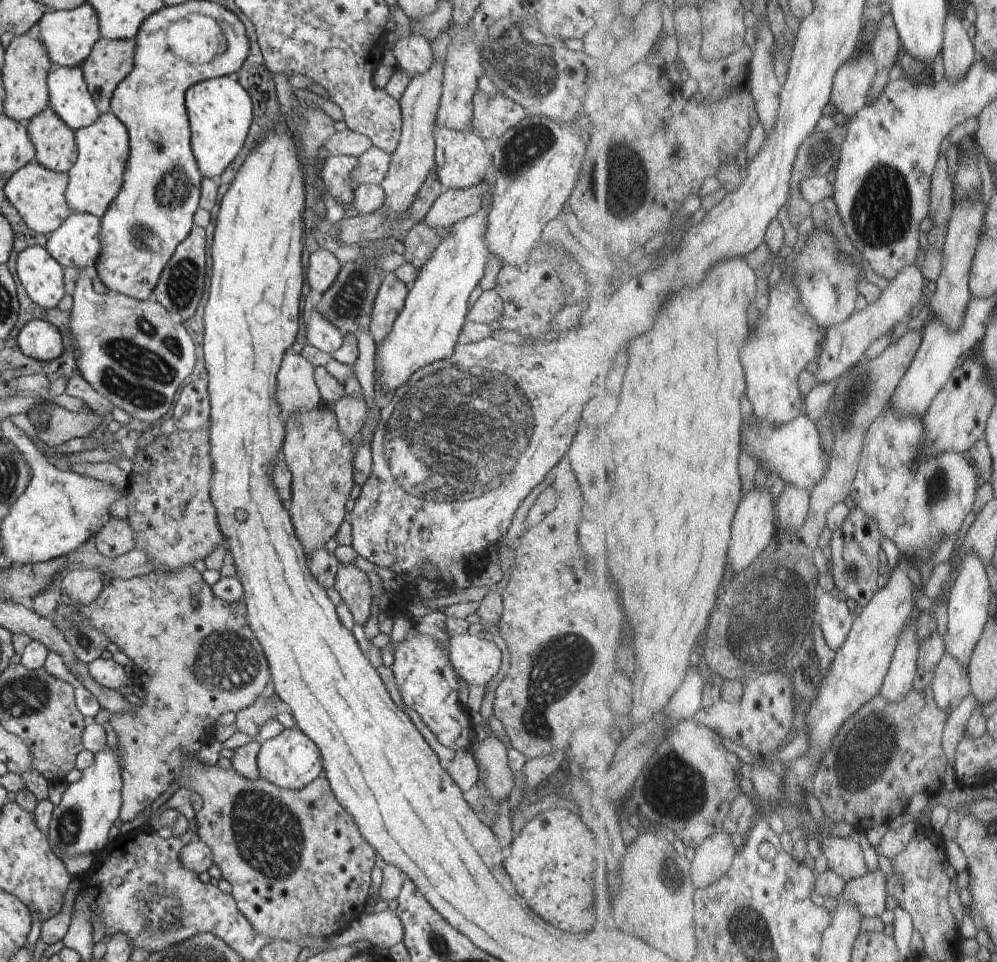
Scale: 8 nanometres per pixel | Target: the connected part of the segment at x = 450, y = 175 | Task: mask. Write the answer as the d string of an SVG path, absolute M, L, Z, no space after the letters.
M436 123L435 138L435 166L439 181L444 189L465 189L482 183L486 170L493 164L493 157L486 151L484 142L472 131L451 131L439 127Z

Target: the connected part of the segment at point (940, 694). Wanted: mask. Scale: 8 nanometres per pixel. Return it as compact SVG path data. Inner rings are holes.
M950 653L938 665L934 679L938 704L951 713L973 692L970 668Z

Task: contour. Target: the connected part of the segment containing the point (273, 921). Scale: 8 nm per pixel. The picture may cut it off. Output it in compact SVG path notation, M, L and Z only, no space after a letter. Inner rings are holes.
M198 755L192 756L185 761L185 767L182 771L181 778L178 780L181 786L190 788L202 796L203 806L199 812L195 814L197 834L213 854L213 862L222 871L222 879L227 879L231 884L231 895L236 901L237 907L244 913L244 916L250 921L250 924L257 930L263 932L270 940L294 940L310 935L312 937L320 936L328 938L334 933L340 932L351 922L354 922L358 915L364 912L364 907L368 904L368 896L370 890L370 872L374 870L376 864L376 851L370 846L364 837L360 834L354 819L346 812L346 809L336 800L335 794L330 788L327 776L324 772L319 774L312 782L309 782L303 789L291 791L281 789L266 779L258 778L255 781L244 778L236 771L220 769L216 764L204 764Z

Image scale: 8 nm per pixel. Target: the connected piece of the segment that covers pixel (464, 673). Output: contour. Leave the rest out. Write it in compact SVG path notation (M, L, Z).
M481 635L451 636L448 662L469 687L485 687L505 668L505 650Z

